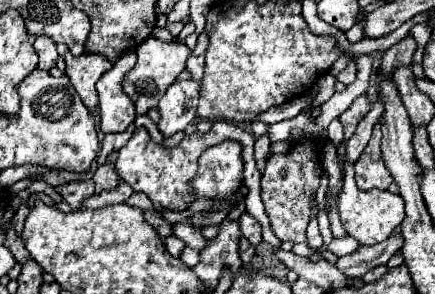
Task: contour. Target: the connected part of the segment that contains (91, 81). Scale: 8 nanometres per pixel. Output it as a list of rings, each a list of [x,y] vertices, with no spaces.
[[[65,54],[65,74],[71,78],[71,84],[75,86],[77,94],[81,96],[83,104],[93,112],[99,104],[97,100],[97,90],[95,90],[95,82],[99,80],[99,76],[113,68],[113,62],[101,54],[81,54],[81,56],[73,56],[73,54]]]

